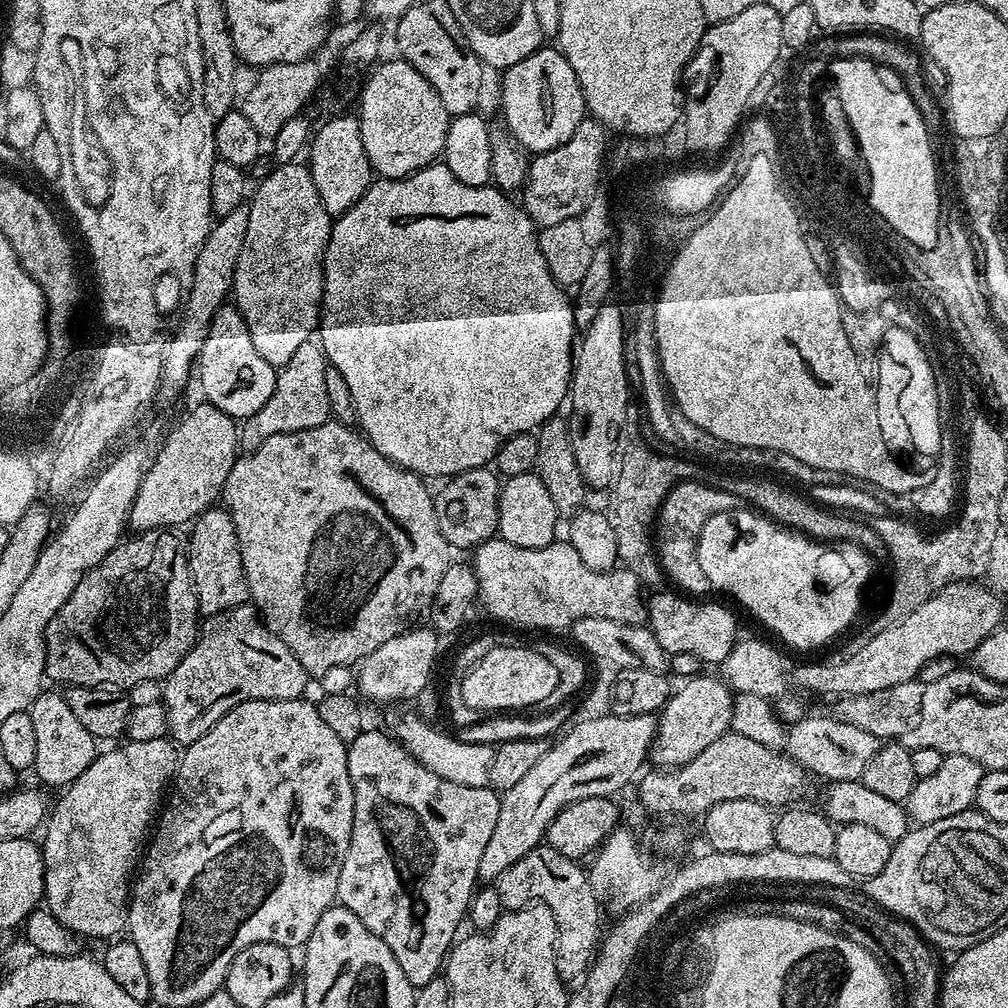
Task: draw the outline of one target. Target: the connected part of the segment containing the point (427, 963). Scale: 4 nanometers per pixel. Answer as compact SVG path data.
M365 730L348 744L348 769L354 786L354 826L350 834L350 846L346 850L346 858L342 862L342 874L338 874L336 898L339 907L350 910L350 914L354 914L354 918L358 918L358 922L362 922L366 930L370 930L370 934L382 938L382 942L390 946L390 954L394 954L394 958L398 958L398 966L402 966L402 974L406 974L413 988L418 989L426 986L426 982L434 979L445 967L446 957L452 951L452 945L458 936L456 931L459 930L460 923L462 925L465 923L468 905L472 902L480 880L478 866L482 862L482 854L486 854L486 842L490 842L494 834L494 822L498 822L500 796L494 788L458 786L458 782L450 782L442 778L413 758L395 735L388 733L387 736L384 732Z

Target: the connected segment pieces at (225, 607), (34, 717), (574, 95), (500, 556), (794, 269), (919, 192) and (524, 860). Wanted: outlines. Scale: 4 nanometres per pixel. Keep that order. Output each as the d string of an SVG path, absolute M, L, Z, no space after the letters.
M223 506L206 509L201 516L196 517L191 528L192 537L186 540L188 565L192 571L201 617L220 615L243 605L249 599L248 583L242 566L240 543L228 509Z
M41 691L40 696L34 698L27 710L30 722L34 722L35 753L32 768L41 780L41 785L49 784L52 788L63 790L95 762L98 741L90 734L90 730L86 730L86 726L82 726L82 722L78 722L78 717L70 711L70 706L66 706L63 694L59 691L48 691Z
M542 46L537 52L530 54L530 58L522 58L522 62L503 69L502 76L504 81L500 84L500 112L504 115L503 127L525 153L535 154L562 146L562 142L572 137L574 130L578 130L578 126L586 118L582 86L559 47Z
M493 538L480 544L474 550L474 558L470 563L476 572L478 582L478 600L496 620L505 620L508 624L521 624L524 628L564 628L571 629L578 618L610 618L614 622L638 624L646 616L646 600L642 593L642 585L633 572L613 570L595 572L578 558L578 550L567 542L553 542L544 548L523 548L510 542Z
M752 160L746 169L748 172L744 176L744 184L740 184L740 188L728 188L726 195L711 209L704 221L709 220L687 233L683 241L685 244L673 258L672 265L660 284L660 294L655 297L657 350L660 353L664 381L670 389L672 399L686 418L720 440L721 445L736 444L739 447L781 451L782 454L790 454L791 457L798 458L799 462L819 470L838 470L839 473L866 478L880 487L881 493L888 492L892 496L910 494L926 486L932 480L930 470L937 445L936 403L928 366L917 348L915 331L908 329L907 332L904 328L889 327L878 351L881 384L876 384L875 374L864 372L865 361L851 349L839 316L832 316L832 299L837 296L837 289L833 287L828 292L808 292L808 278L816 274L816 268L811 268L812 260L809 260L808 252L805 252L805 243L802 242L797 224L792 224L792 220L797 220L792 215L792 207L784 204L784 196L776 192L776 179L772 168L768 168L768 160Z
M853 58L850 60L838 60L833 59L830 64L830 79L836 83L836 96L840 99L840 108L844 113L842 113L843 119L847 121L847 126L850 129L852 135L855 137L856 143L858 145L859 155L864 155L863 166L866 169L866 173L872 178L874 186L868 189L872 201L874 201L878 207L880 207L880 212L882 218L887 218L890 221L890 226L894 226L898 229L900 234L903 236L908 236L913 239L915 244L920 244L920 242L928 242L928 234L934 234L936 232L936 204L928 204L928 184L930 182L930 158L928 154L920 152L920 121L922 121L922 114L914 106L914 102L908 97L907 92L901 90L899 87L891 88L886 81L880 77L881 69L877 65L873 64L870 60L861 60L859 58Z
M541 846L530 850L530 854L518 858L518 862L514 862L514 866L510 866L494 881L494 887L502 898L502 906L505 910L526 908L533 902L539 902L546 904L554 914L556 919L556 965L561 980L565 982L572 982L583 977L584 973L588 971L602 939L602 927L600 928L602 905L594 894L592 883L588 881L587 871L580 867L581 865L577 861L566 858L551 846Z

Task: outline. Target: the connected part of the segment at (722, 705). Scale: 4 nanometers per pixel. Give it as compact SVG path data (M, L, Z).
M699 674L685 679L684 684L673 691L672 696L664 703L656 721L656 736L652 740L650 753L651 763L661 769L680 768L694 754L702 754L710 742L732 727L732 702L734 693L723 679L715 675Z

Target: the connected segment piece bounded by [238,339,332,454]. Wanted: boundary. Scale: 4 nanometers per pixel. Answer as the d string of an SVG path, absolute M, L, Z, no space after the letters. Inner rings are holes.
M315 339L302 342L302 346L294 350L294 358L277 371L274 392L266 404L252 417L242 420L238 428L239 447L250 454L258 450L266 438L274 438L274 434L310 430L326 423L332 416L330 397L326 394L326 370L329 367L324 351Z

